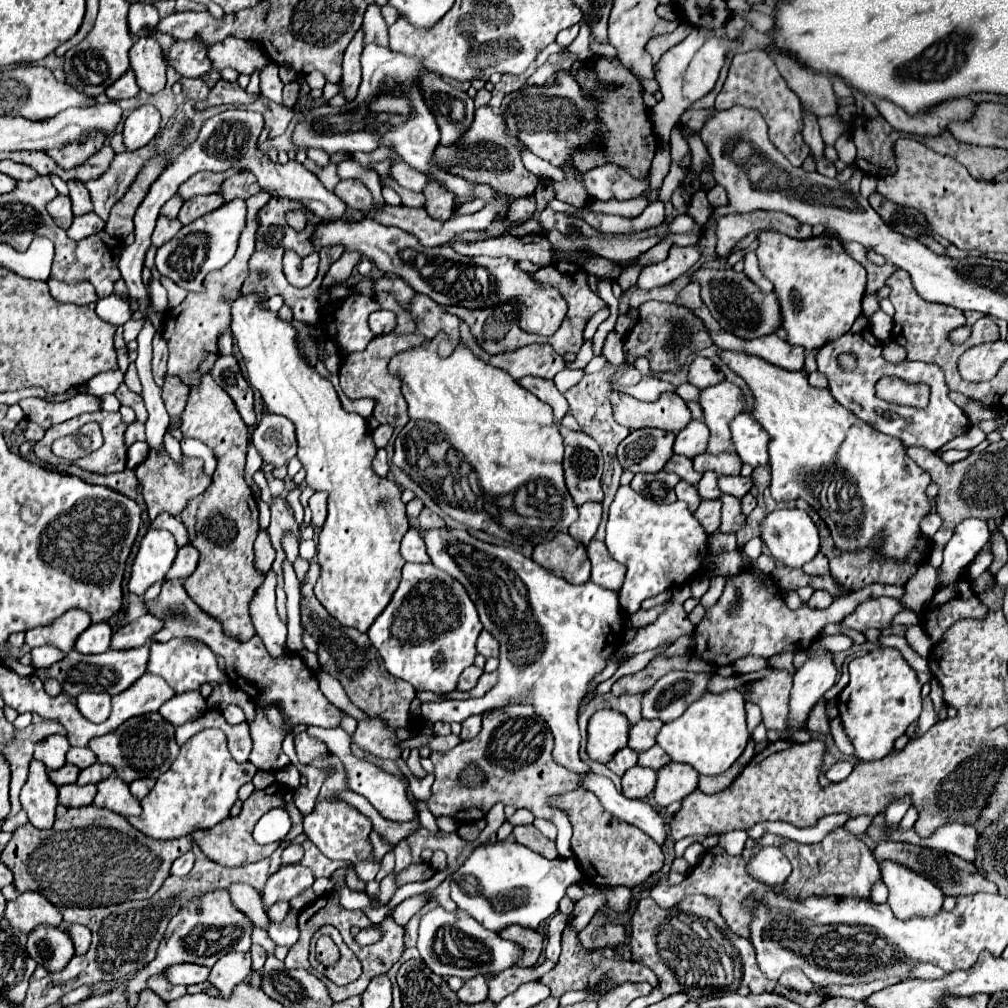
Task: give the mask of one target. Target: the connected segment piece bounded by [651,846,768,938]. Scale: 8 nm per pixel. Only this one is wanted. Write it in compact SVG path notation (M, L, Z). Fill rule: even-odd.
M715 846L703 856L703 860L689 872L689 876L681 884L669 886L667 880L657 882L651 890L651 898L655 898L661 908L672 908L687 896L697 894L715 896L721 902L721 916L725 918L729 930L733 930L737 936L749 938L751 932L749 924L753 920L754 903L765 894L768 887L748 875L747 862L742 856L729 856L725 850Z

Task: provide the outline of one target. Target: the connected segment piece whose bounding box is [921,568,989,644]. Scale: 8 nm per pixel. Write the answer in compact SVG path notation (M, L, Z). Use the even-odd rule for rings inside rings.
M963 568L955 582L943 586L935 592L933 600L921 612L921 626L933 644L939 644L945 638L945 632L961 618L987 618L989 608L973 594L971 580ZM935 616L935 620L931 620Z

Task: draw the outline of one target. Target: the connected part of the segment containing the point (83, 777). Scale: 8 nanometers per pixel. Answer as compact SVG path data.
M95 762L93 766L81 770L77 784L79 784L79 786L85 786L85 784L99 784L99 782L103 780L103 770L101 770L101 768L103 768L103 766L101 766L99 762Z

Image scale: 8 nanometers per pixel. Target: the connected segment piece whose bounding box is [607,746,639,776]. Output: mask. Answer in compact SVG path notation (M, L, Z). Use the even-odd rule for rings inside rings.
M627 746L627 748L619 750L619 752L607 762L607 766L609 766L617 776L623 776L629 768L637 766L637 756L639 756L639 754Z

